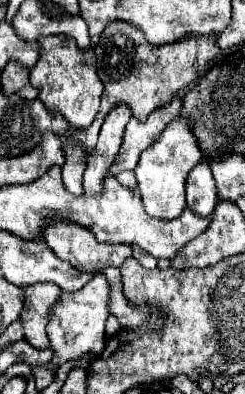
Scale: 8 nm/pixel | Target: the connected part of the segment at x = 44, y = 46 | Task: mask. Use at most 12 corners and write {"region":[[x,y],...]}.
{"region":[[38,38],[30,82],[72,128],[96,118],[102,82],[94,50]]}

